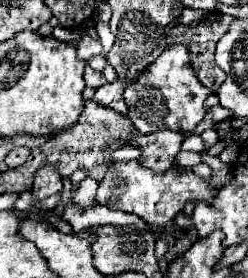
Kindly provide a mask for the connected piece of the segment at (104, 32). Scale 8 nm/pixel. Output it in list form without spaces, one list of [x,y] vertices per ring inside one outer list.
[[[98,22],[96,28],[103,46],[103,53],[108,53],[114,44],[114,35],[111,33],[108,23]]]

